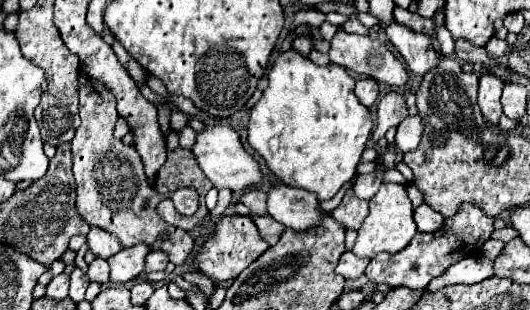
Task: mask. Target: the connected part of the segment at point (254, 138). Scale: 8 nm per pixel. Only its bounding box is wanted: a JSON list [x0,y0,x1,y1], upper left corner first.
[248,50,372,200]

